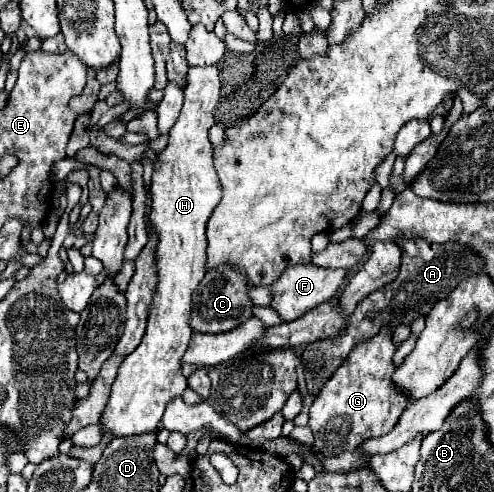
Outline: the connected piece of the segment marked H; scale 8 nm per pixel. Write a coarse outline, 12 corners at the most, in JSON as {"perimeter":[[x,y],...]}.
{"perimeter":[[219,64],[189,68],[151,184],[157,288],[99,420],[153,432],[187,378],[221,200]]}

